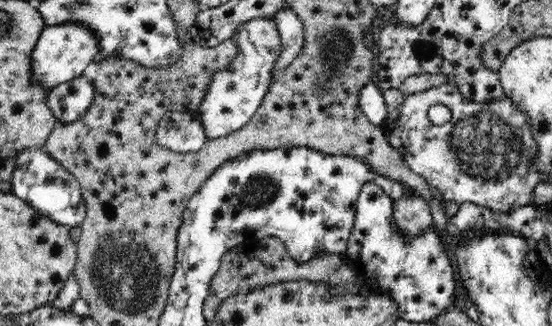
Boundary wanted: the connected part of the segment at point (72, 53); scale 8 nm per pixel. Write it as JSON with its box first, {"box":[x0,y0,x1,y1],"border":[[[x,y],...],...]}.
{"box":[31,22,98,91],"border":[[[65,22],[63,25],[46,27],[31,53],[31,72],[34,73],[35,84],[41,84],[47,91],[51,91],[56,85],[81,76],[87,65],[97,60],[98,54],[97,34],[86,25]]]}

